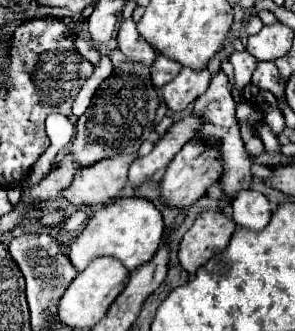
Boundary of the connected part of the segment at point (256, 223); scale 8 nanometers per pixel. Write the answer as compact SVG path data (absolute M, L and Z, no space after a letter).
M240 190L232 200L232 220L250 230L262 230L272 216L270 200L256 190Z

